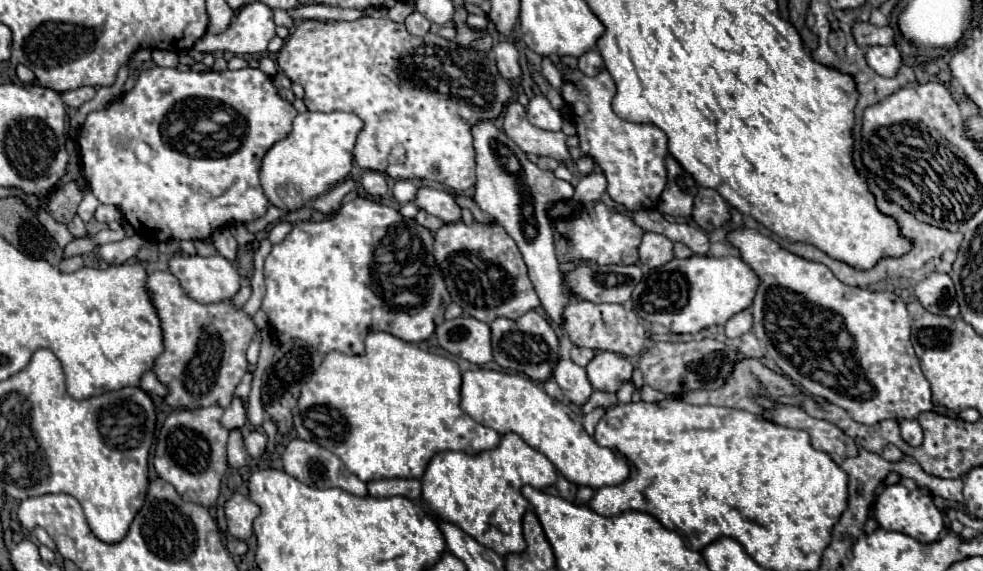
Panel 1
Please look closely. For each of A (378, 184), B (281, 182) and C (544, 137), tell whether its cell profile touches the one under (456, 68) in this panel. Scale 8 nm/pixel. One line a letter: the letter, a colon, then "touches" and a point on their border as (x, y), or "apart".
A: touches (376, 171)
B: touches (347, 112)
C: touches (506, 104)

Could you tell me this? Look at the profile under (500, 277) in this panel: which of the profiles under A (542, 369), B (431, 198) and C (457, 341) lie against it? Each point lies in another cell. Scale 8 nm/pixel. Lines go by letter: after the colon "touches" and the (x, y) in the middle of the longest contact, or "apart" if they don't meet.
A: touches (513, 319)
B: touches (452, 221)
C: touches (476, 318)

